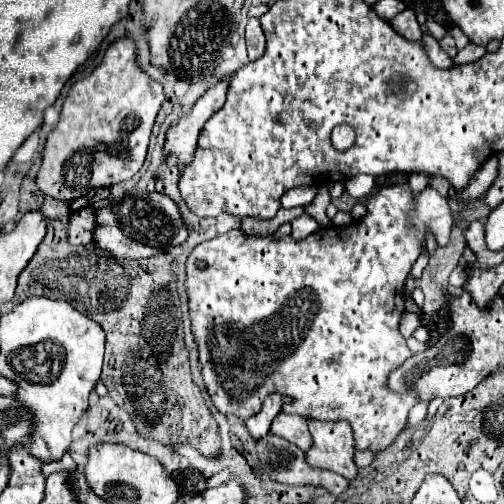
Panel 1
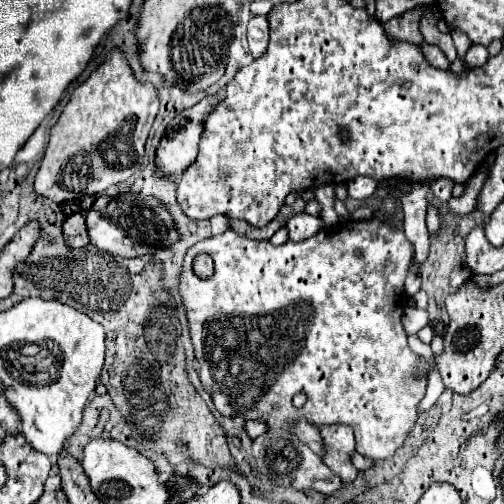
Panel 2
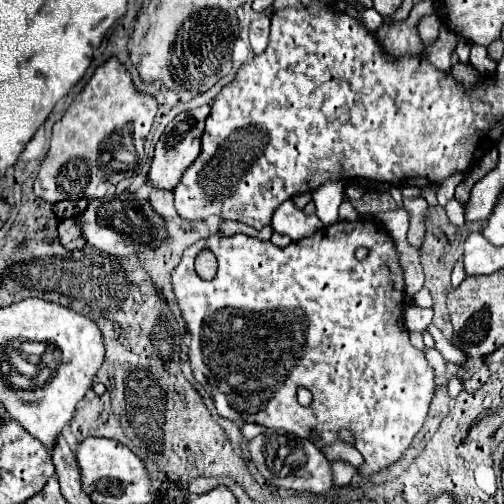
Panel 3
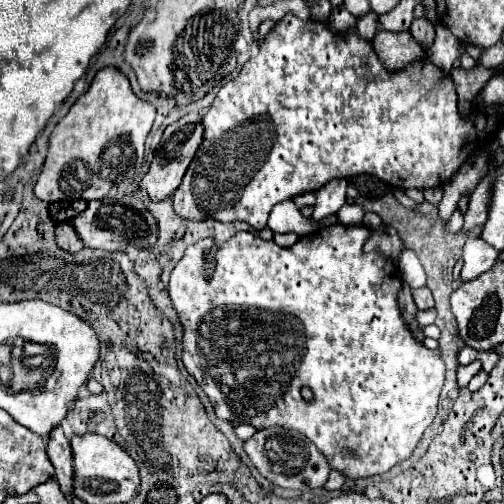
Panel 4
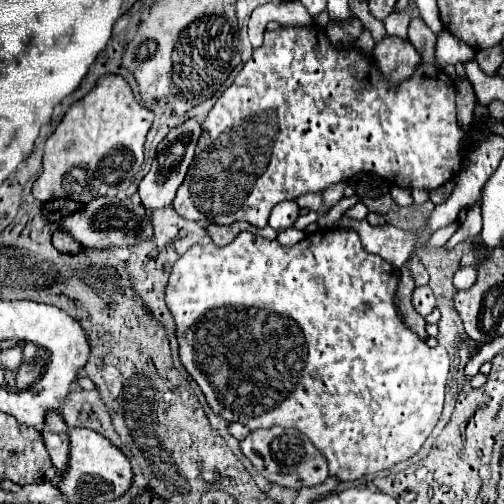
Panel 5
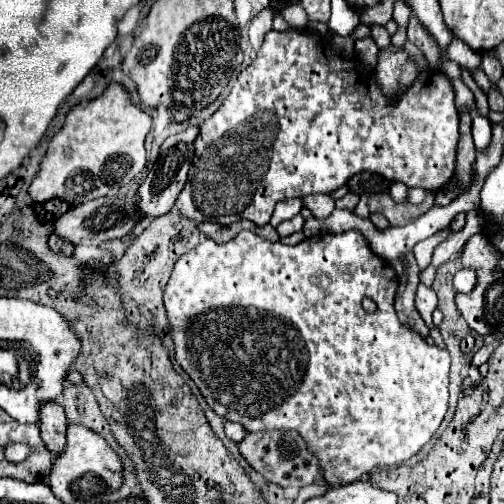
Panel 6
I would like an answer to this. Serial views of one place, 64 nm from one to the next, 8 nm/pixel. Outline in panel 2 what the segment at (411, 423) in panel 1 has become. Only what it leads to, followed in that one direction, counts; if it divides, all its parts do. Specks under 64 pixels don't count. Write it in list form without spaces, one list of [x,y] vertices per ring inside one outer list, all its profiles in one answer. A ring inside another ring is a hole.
[[[432,374],[432,378],[428,380],[428,390],[426,390],[426,396],[424,400],[418,404],[418,412],[424,414],[426,410],[430,410],[430,406],[440,398],[440,394],[444,392],[444,386],[440,384],[440,376]]]

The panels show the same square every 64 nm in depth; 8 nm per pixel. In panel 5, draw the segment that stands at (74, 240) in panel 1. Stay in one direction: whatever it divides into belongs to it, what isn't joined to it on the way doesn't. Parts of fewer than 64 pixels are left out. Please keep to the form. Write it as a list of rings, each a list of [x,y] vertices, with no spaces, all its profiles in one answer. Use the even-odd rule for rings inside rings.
[[[58,228],[52,236],[52,244],[58,248],[58,252],[64,252],[64,254],[80,254],[82,252],[82,244],[76,242],[66,230]]]

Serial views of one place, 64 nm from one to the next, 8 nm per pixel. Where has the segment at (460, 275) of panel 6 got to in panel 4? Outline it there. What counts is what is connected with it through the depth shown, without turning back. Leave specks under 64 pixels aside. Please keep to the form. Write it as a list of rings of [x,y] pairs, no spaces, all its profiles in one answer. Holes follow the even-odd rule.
[[[480,236],[468,238],[466,246],[464,246],[464,254],[462,254],[462,260],[464,260],[462,282],[488,272],[496,264],[498,256],[500,256],[500,252],[494,250],[492,246],[488,246]]]

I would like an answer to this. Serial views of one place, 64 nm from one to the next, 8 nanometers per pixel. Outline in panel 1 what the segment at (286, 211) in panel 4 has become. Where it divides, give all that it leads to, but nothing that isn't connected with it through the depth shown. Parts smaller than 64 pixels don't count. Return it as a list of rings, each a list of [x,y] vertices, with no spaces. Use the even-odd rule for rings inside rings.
[[[302,214],[300,218],[296,218],[296,220],[292,222],[292,238],[294,238],[294,240],[302,240],[302,238],[310,236],[310,234],[316,232],[316,230],[318,230],[318,224],[316,224],[316,220],[310,218],[308,214]]]

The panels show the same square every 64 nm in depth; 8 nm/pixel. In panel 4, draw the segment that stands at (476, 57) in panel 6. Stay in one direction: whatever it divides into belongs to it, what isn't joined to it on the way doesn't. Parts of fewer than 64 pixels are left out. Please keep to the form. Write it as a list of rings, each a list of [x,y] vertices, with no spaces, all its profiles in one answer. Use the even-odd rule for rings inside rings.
[[[438,24],[436,26],[436,40],[428,48],[428,58],[444,72],[450,72],[454,60],[460,56],[462,50],[464,50],[464,44],[452,32],[448,32],[442,24]]]

